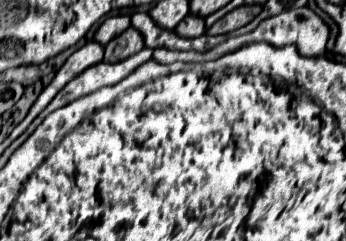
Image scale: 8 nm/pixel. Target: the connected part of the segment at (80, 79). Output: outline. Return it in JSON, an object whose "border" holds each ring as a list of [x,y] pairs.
{"border":[[[144,48],[136,56],[130,56],[130,58],[122,60],[122,62],[114,62],[114,64],[100,62],[96,66],[90,66],[80,76],[76,76],[74,80],[70,80],[66,84],[66,88],[62,88],[58,92],[58,96],[48,104],[48,108],[42,112],[42,116],[46,116],[48,112],[54,112],[60,106],[70,104],[72,100],[76,100],[80,96],[92,94],[92,92],[96,92],[96,90],[100,90],[104,86],[118,84],[122,78],[126,78],[128,74],[132,74],[140,64],[144,64],[150,58],[152,58],[152,48]]]}

